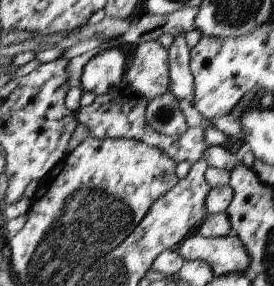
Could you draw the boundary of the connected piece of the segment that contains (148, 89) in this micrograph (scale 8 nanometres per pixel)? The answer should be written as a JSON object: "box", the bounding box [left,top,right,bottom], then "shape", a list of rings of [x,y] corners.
{"box":[126,40,169,103],"shape":[[[158,40],[137,46],[126,84],[147,97],[150,103],[169,91],[169,53]]]}

